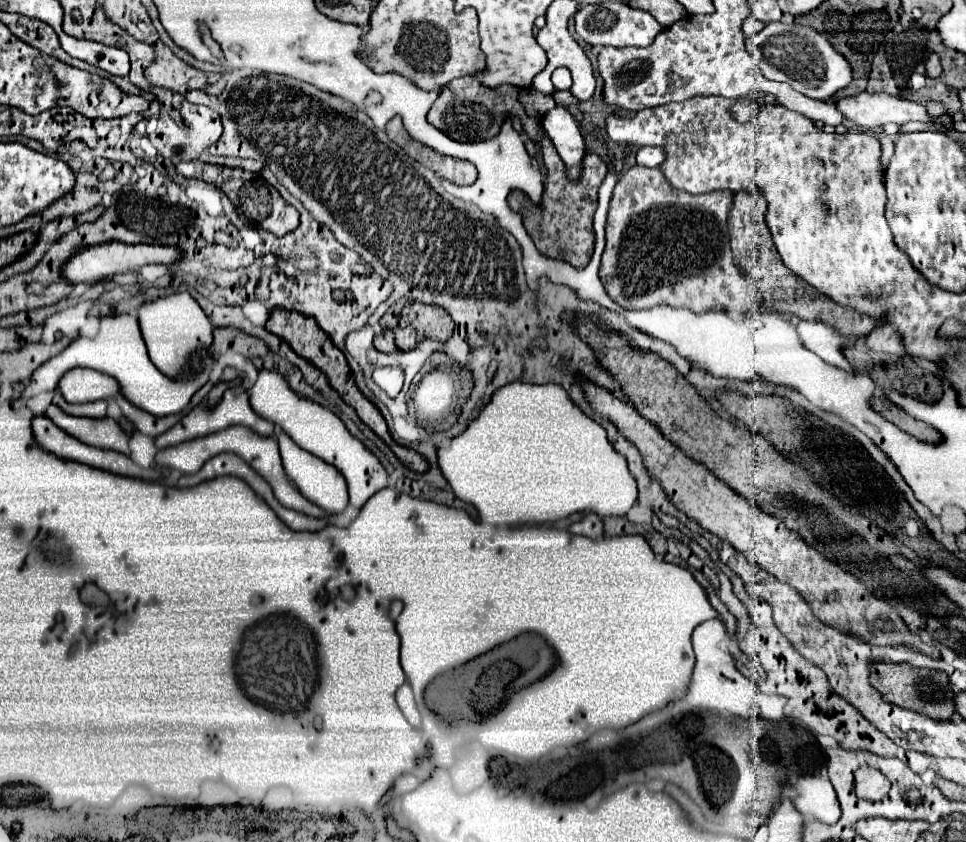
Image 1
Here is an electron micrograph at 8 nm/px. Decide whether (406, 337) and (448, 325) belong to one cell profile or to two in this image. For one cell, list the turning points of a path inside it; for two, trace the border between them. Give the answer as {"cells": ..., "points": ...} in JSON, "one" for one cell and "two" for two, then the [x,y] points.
{"cells":"two","points":[[404,325],[408,325],[414,328],[414,330],[417,332],[418,338],[420,339]]}

